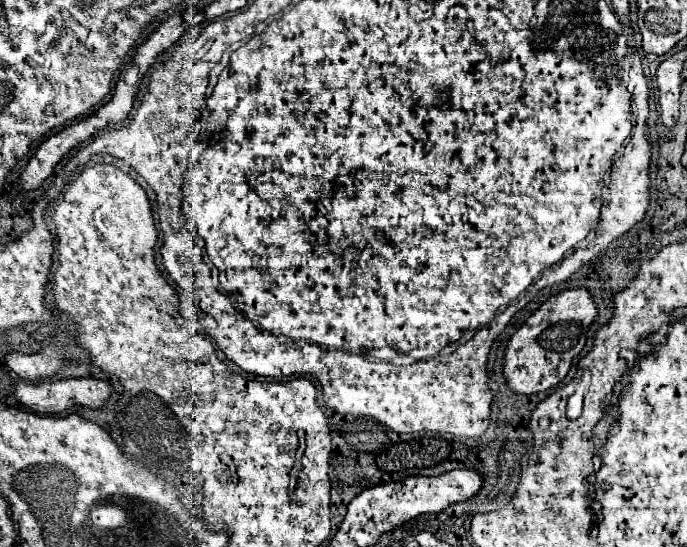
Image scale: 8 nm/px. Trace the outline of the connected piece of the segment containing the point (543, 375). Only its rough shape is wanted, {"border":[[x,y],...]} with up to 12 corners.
{"border":[[591,294],[551,296],[511,336],[515,394],[557,386],[597,316]]}

